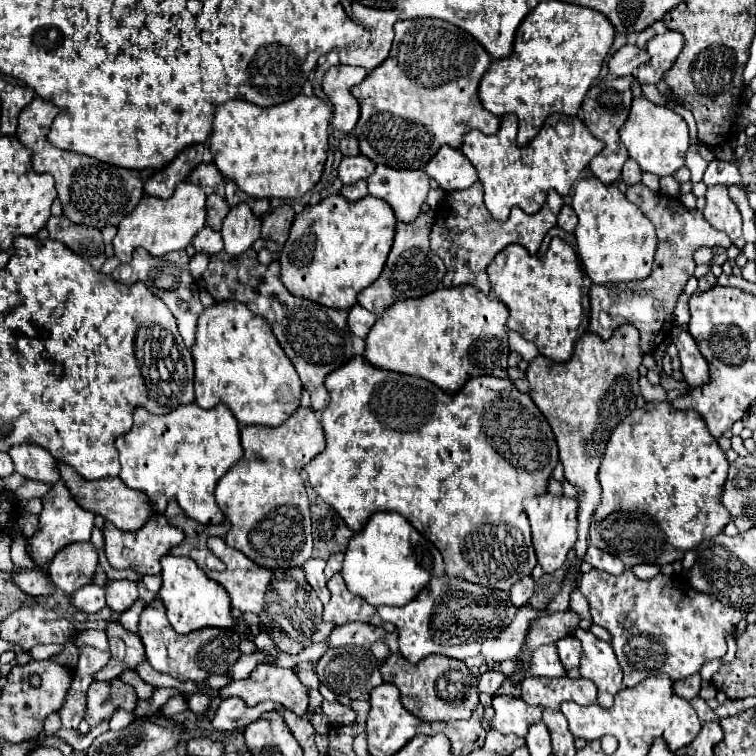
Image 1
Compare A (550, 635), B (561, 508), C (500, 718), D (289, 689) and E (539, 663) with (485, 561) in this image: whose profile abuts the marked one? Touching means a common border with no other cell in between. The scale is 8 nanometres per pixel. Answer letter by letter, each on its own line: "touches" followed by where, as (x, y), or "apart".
A: apart
B: touches (529, 523)
C: apart
D: apart
E: apart

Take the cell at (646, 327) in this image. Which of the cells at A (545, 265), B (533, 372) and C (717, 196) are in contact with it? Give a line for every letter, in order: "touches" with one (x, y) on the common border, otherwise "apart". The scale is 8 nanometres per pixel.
A: touches (589, 306)
B: touches (614, 331)
C: touches (716, 228)

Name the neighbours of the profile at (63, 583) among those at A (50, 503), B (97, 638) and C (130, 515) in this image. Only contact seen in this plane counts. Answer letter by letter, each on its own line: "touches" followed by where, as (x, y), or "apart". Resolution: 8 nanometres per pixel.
A: touches (66, 547)
B: apart
C: apart

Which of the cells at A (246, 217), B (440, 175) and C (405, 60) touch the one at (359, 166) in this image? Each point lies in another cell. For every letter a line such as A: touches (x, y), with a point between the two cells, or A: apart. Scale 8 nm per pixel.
A: apart
B: apart
C: touches (367, 158)

